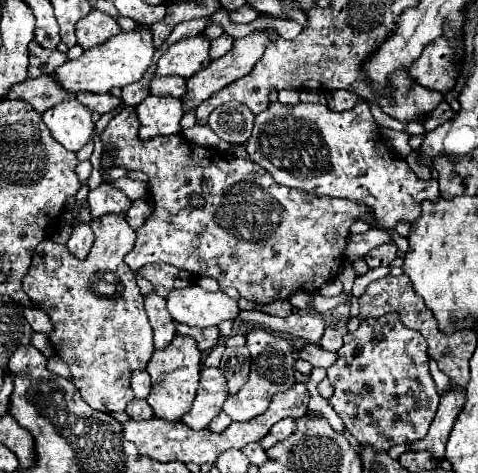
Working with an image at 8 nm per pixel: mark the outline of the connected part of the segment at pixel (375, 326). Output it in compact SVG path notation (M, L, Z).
M389 311L383 317L363 319L357 331L343 337L343 347L337 355L337 363L327 369L327 377L335 387L335 395L329 401L359 443L369 443L375 449L391 449L393 445L413 443L425 437L439 405L439 393L429 373L427 341L419 331L405 327L399 313Z

